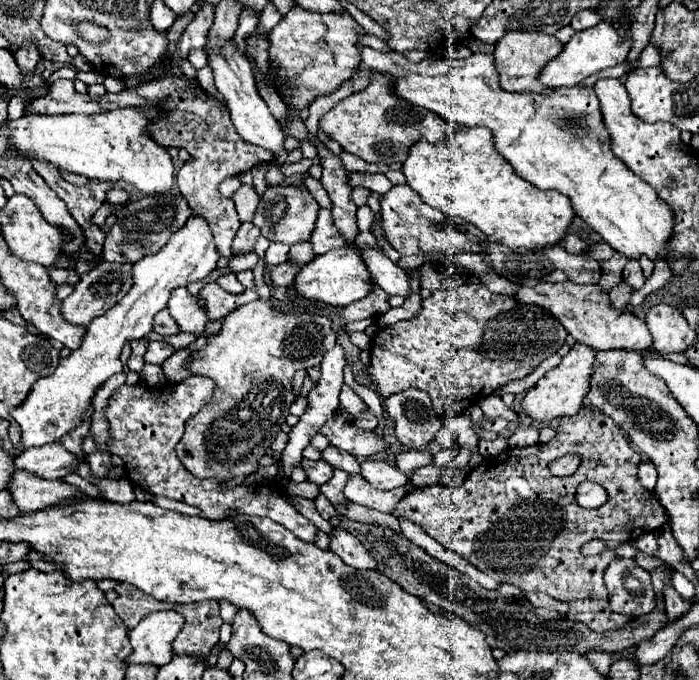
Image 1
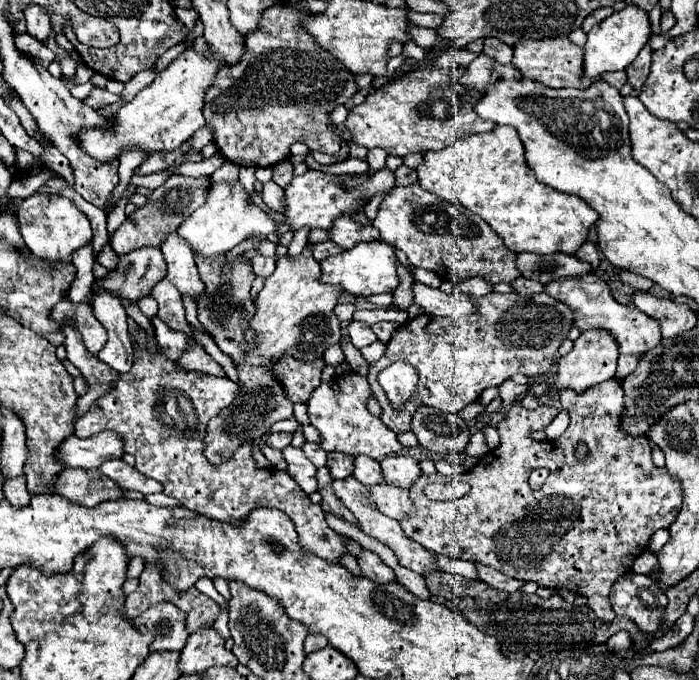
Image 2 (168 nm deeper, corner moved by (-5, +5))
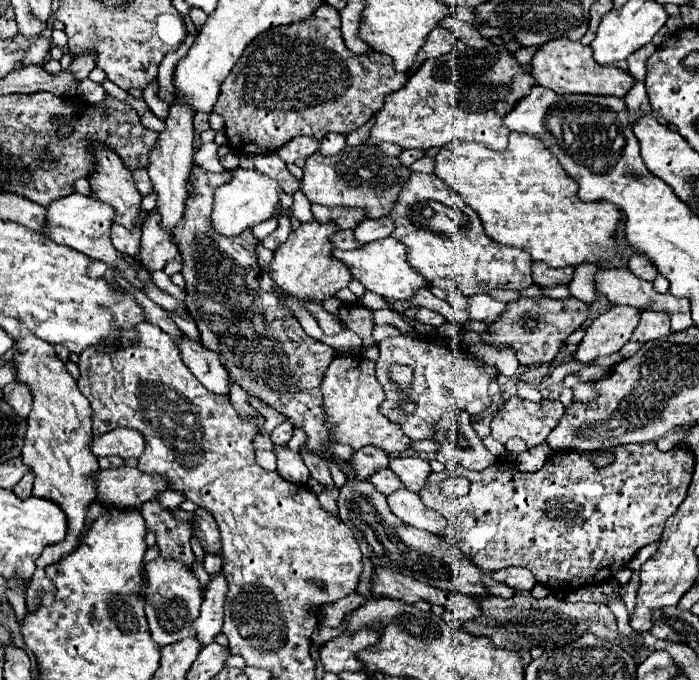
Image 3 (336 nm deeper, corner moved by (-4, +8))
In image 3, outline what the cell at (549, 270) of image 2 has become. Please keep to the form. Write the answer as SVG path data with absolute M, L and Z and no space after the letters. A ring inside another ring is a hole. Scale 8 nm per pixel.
M533 262L531 276L533 276L535 284L541 284L541 286L569 284L573 278L573 268L567 266L561 270L561 268L549 268L547 264L541 264L541 262Z

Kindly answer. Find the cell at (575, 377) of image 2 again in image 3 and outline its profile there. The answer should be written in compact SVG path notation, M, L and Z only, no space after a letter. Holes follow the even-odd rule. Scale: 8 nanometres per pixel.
M613 306L609 312L595 318L587 328L585 338L579 342L573 360L589 366L601 356L611 356L613 352L619 352L623 344L631 338L639 320L639 312L641 310L637 308Z

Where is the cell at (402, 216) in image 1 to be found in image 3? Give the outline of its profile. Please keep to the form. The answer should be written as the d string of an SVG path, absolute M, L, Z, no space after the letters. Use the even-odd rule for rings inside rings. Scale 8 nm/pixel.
M411 174L409 182L403 186L397 202L393 204L389 216L393 218L395 230L393 238L405 244L407 248L407 260L417 272L427 278L431 286L451 290L451 288L461 288L463 296L473 296L473 294L483 294L489 288L509 288L509 290L521 290L533 284L531 280L531 260L527 252L521 252L519 248L509 248L501 246L495 240L491 240L481 224L481 218L477 212L473 212L453 188L449 188L441 178L435 174ZM429 200L441 202L449 208L461 210L467 216L467 226L461 228L461 232L451 232L451 234L439 234L433 232L421 216L421 210Z

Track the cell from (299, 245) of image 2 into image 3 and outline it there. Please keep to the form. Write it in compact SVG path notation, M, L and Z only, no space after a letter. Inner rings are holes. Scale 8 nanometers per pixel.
M301 189L293 195L292 204L293 216L301 223L308 223L313 220L313 214L311 211L311 203L301 192Z

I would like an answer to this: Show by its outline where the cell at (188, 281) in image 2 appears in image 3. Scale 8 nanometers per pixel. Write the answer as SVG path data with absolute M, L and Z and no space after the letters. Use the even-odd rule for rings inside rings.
M173 108L173 112L165 120L165 130L157 134L157 142L149 152L149 166L147 172L151 176L153 192L157 194L157 206L155 212L161 216L161 228L167 230L173 236L175 226L183 220L185 214L185 180L191 172L191 160L193 160L193 112L181 112L181 108Z

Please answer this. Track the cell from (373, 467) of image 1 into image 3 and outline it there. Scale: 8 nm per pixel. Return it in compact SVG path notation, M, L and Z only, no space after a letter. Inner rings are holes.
M405 456L405 458L391 458L389 468L395 476L403 482L403 486L411 492L419 492L431 474L431 466L427 460L419 456Z

